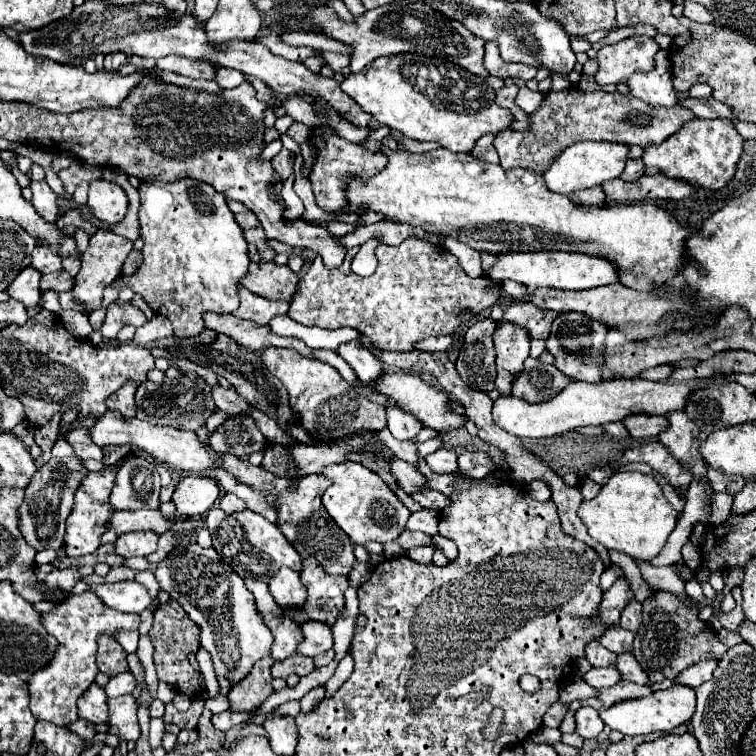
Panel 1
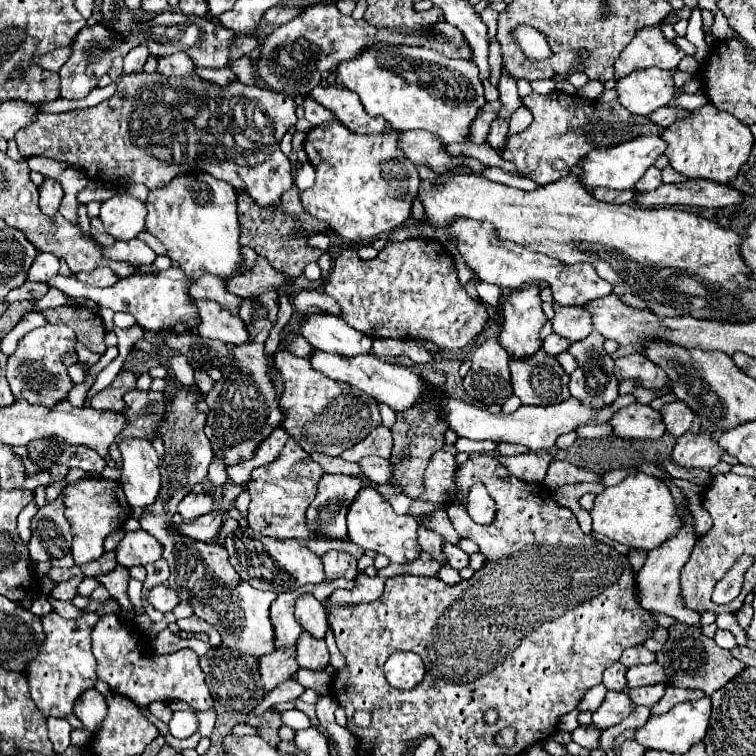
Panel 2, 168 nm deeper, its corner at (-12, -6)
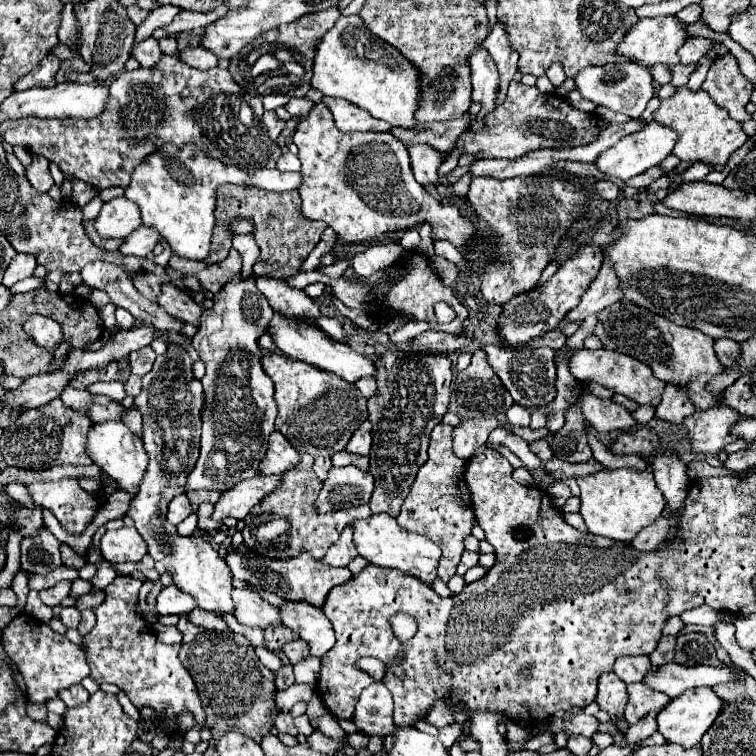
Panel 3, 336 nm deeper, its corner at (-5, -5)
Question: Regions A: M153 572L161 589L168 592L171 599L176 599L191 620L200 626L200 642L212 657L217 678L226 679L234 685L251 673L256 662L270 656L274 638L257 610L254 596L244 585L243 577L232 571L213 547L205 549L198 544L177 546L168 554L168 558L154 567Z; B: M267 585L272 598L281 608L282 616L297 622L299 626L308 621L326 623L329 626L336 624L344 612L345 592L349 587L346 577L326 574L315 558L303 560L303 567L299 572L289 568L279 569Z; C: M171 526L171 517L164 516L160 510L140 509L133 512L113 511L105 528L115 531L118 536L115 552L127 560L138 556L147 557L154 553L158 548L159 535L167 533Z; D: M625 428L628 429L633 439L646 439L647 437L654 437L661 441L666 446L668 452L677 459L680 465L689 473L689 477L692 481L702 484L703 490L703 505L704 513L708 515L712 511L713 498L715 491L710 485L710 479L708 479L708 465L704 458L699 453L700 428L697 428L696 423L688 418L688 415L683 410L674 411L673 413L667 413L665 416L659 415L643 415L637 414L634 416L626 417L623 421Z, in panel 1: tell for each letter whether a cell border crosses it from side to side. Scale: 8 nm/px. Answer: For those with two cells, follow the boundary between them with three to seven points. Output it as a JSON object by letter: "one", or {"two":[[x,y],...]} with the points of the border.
{"A":"one","B":{"two":[[299,572],[300,582],[306,592],[305,601],[295,607],[280,607]]},"C":{"two":[[158,535],[152,530],[145,529],[124,532],[118,536]]},"D":{"two":[[665,416],[668,425],[657,438]]}}

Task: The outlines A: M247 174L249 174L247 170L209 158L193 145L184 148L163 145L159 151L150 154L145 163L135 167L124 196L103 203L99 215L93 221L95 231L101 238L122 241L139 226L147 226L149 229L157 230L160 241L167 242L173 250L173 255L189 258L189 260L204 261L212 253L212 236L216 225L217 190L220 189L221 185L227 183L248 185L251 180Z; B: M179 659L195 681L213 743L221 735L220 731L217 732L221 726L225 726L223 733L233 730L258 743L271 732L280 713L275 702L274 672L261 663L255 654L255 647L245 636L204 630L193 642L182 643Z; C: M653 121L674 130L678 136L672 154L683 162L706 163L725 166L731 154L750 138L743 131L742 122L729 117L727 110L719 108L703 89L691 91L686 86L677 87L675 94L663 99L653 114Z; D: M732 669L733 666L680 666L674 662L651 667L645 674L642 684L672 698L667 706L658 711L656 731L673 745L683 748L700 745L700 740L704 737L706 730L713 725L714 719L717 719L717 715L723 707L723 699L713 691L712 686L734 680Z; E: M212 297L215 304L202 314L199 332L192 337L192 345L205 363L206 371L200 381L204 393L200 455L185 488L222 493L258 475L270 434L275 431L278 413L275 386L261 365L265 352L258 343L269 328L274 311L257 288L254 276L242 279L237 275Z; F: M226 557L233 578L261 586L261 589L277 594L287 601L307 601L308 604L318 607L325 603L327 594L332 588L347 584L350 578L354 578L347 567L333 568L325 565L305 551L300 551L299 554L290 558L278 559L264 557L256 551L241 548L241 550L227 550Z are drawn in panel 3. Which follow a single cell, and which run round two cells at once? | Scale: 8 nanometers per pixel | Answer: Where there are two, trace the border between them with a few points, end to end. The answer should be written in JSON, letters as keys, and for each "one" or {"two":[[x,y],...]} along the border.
{"A":{"two":[[124,197],[127,197],[137,206],[142,224]]},"B":"one","C":"one","D":{"two":[[711,687],[706,685],[692,687],[672,699]]},"E":"one","F":"one"}

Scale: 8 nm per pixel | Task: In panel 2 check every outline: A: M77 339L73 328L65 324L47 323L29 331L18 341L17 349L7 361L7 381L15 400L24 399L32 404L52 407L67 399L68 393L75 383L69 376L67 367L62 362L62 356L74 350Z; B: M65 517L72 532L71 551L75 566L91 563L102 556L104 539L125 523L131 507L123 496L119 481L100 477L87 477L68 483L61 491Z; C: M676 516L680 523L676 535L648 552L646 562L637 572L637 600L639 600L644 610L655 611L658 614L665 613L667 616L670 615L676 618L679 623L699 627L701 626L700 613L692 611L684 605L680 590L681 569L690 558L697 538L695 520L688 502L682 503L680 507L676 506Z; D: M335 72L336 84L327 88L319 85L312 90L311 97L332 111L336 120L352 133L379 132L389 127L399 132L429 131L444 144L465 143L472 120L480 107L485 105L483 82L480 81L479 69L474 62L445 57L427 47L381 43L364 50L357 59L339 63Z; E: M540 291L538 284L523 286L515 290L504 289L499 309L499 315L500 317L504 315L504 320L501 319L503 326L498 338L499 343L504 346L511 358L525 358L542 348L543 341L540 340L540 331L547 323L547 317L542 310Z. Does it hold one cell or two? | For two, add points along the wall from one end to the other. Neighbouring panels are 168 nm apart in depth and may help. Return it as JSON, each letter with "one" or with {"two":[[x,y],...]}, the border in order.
{"A":"one","B":"one","C":"one","D":{"two":[[336,84],[355,92],[363,108],[372,116],[380,115],[388,126]]},"E":"one"}

